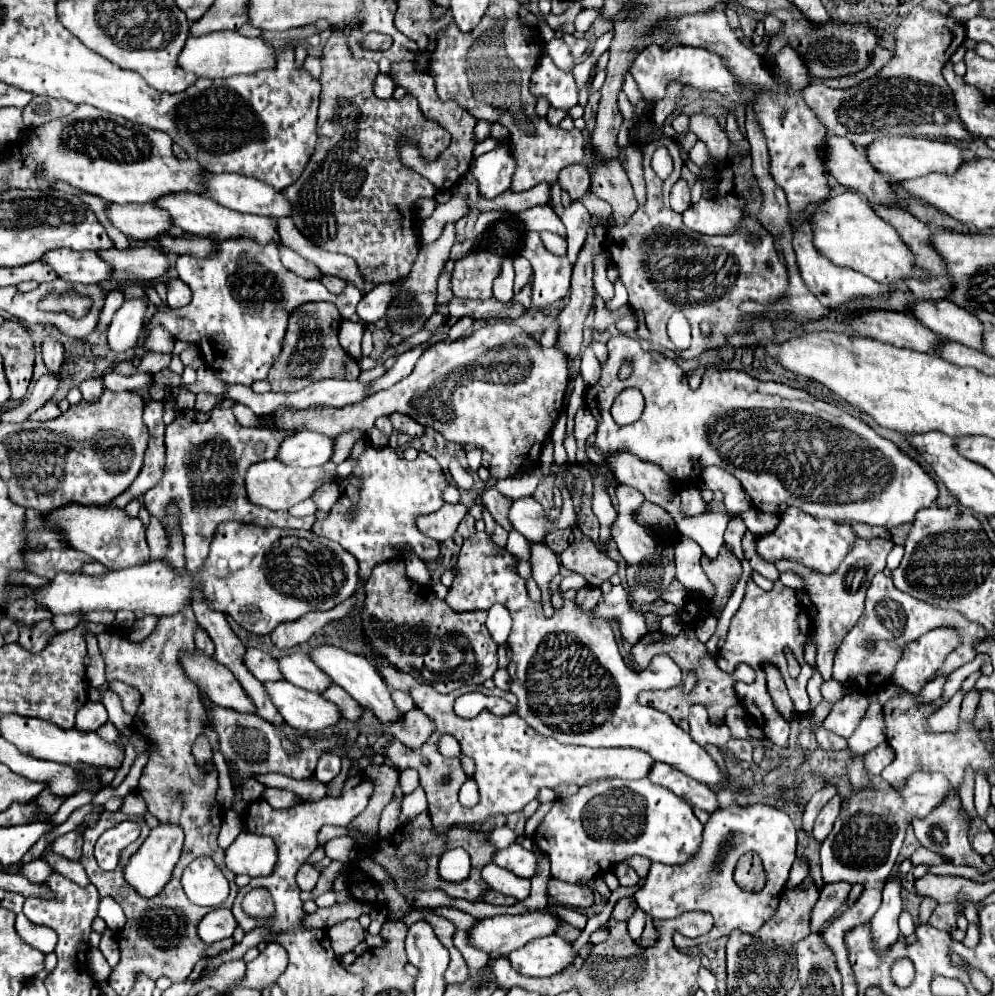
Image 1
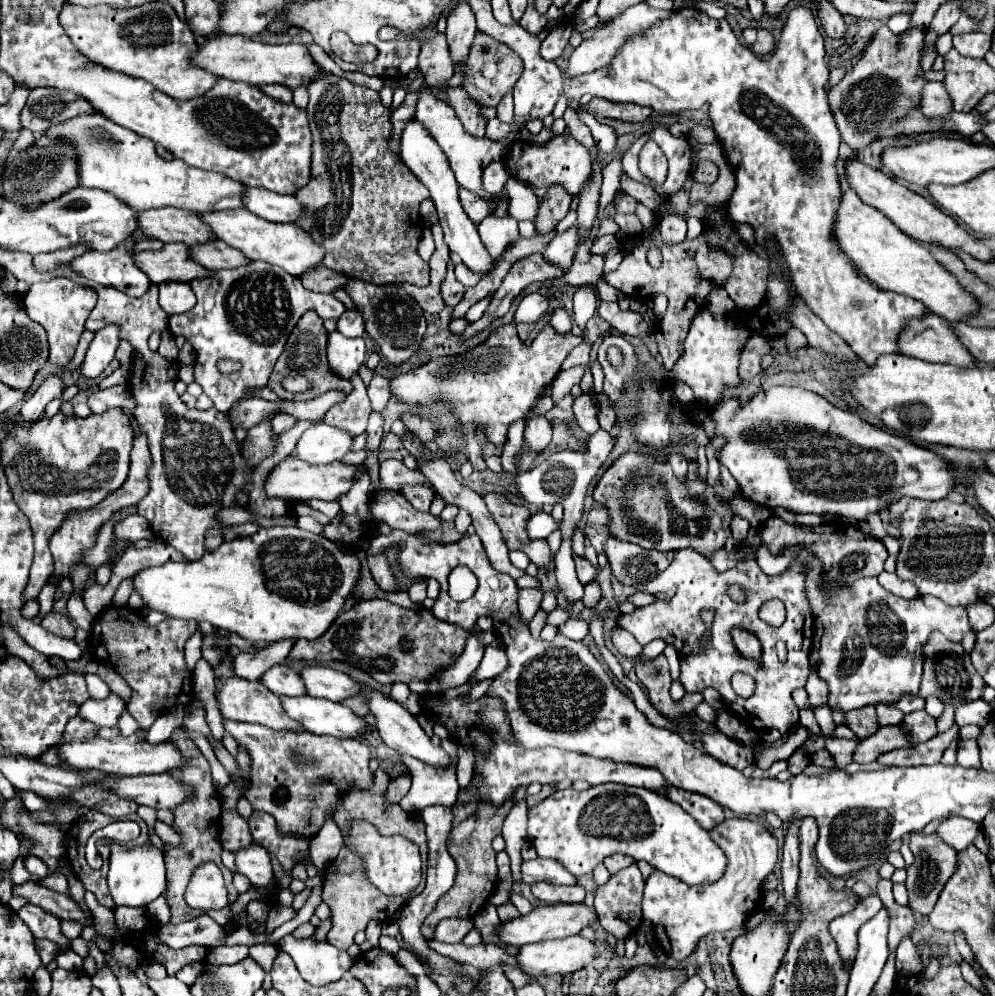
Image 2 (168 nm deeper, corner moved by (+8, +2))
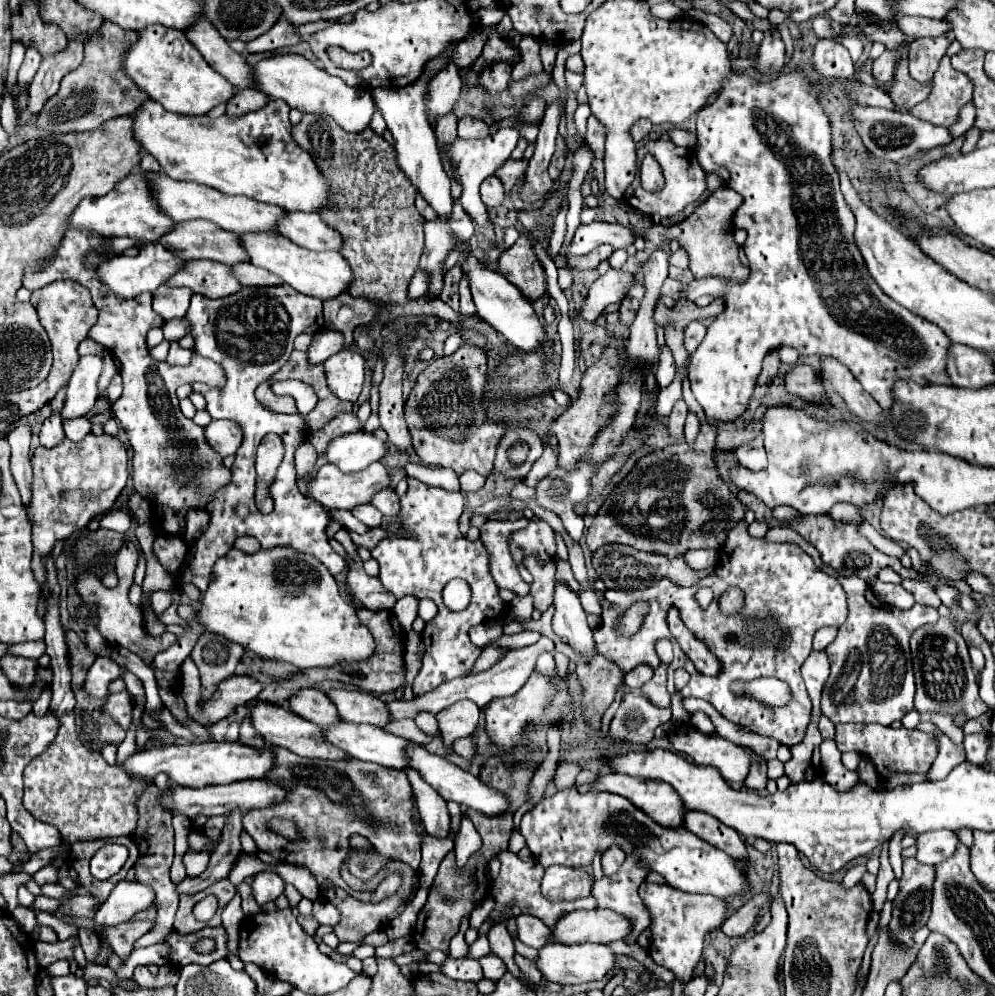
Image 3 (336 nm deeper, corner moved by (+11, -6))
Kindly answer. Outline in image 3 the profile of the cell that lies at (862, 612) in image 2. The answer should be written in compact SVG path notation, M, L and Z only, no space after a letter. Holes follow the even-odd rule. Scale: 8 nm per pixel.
M776 526L764 536L768 542L794 542L806 550L814 564L826 572L838 576L844 592L848 594L848 618L838 628L838 636L828 644L826 654L830 658L830 676L822 690L822 714L836 722L878 722L890 726L894 720L902 720L906 712L914 708L914 672L910 656L910 636L914 630L934 624L940 616L932 606L914 604L910 610L880 604L866 582L856 576L840 576L820 560L818 550L802 540L794 530Z

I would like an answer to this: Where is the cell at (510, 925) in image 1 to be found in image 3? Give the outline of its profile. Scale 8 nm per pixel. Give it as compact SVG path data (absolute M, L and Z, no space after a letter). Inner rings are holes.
M574 910L562 916L552 928L552 940L560 944L606 944L622 940L630 932L630 922L610 910Z

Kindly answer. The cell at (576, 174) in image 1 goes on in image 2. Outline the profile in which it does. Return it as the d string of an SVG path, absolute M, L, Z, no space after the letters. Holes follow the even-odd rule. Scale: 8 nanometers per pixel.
M551 186L545 194L545 198L539 204L537 218L535 218L535 230L537 234L551 232L569 212L571 196L561 186Z

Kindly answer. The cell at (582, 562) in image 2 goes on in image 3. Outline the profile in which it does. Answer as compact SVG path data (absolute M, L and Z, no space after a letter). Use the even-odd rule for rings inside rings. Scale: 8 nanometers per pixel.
M566 560L556 562L556 576L558 576L558 580L566 580L566 584L570 584L570 588L574 588L574 592L580 590L580 584L576 582L576 578L572 574L570 562L566 562Z

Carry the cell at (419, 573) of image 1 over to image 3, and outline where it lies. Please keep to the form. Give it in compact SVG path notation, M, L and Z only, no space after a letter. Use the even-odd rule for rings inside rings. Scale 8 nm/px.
M337 510L335 512L331 513L332 518L347 527L348 530L357 532L358 534L364 534L370 530L369 527L356 519L351 511Z

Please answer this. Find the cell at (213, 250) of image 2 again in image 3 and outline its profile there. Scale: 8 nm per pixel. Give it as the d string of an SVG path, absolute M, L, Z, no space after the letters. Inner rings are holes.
M250 262L232 264L230 272L244 286L276 286L276 284L282 284L282 280L278 280L278 276L274 276L272 272L258 268Z

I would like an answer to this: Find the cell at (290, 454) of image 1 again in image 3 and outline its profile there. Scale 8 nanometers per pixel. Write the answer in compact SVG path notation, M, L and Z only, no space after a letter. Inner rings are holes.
M350 432L330 440L322 458L338 466L342 472L358 472L380 460L388 452L388 444L366 432Z

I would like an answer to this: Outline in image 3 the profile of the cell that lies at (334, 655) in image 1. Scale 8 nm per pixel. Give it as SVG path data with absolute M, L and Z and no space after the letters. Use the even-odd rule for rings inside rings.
M408 740L408 746L406 746L406 758L410 760L410 768L414 768L416 772L420 772L420 776L444 798L444 800L454 800L462 806L472 806L474 810L478 812L484 812L488 816L494 816L494 814L504 814L508 810L508 802L506 802L506 796L500 794L498 790L486 786L478 776L462 770L460 766L452 764L446 756L440 756L440 754L434 754L434 752L428 752L426 746L414 742L414 740Z

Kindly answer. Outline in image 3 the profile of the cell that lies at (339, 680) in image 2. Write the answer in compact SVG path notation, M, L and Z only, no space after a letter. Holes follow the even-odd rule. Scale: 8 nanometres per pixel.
M328 690L326 696L330 702L336 706L338 714L346 722L356 722L356 724L374 724L374 726L384 726L390 722L386 704L376 698L374 694L362 692L362 690Z

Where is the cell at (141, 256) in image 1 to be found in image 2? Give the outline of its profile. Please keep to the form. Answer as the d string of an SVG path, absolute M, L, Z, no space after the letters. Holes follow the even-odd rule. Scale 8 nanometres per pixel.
M165 244L161 250L135 252L135 258L153 284L167 280L189 282L197 280L197 276L209 276L207 268L193 262L187 244Z

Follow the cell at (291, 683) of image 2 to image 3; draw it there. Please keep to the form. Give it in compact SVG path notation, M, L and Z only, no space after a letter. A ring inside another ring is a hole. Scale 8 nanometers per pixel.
M316 688L298 690L286 700L286 704L292 712L318 724L320 728L326 728L326 724L334 724L334 720L340 720L338 712L334 712L334 704L330 704L330 700L326 700L326 694Z

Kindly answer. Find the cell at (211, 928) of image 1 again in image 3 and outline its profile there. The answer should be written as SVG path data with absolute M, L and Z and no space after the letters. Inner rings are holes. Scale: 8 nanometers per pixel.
M158 942L158 944L148 946L148 948L136 948L124 960L124 966L120 970L116 970L116 974L120 978L132 978L132 970L138 964L156 964L156 966L170 964L170 944L168 942Z

